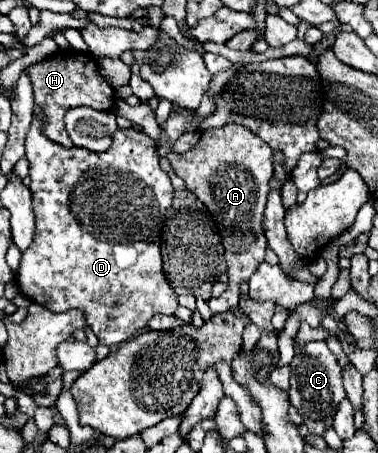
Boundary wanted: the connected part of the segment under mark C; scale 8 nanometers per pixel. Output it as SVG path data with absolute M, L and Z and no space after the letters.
M311 341L303 347L295 345L295 357L289 363L289 367L291 367L289 401L303 415L303 421L305 421L309 433L321 435L333 423L337 405L345 397L345 389L343 389L343 381L341 381L341 367L339 367L335 355L329 351L325 341Z

